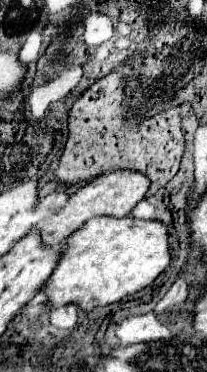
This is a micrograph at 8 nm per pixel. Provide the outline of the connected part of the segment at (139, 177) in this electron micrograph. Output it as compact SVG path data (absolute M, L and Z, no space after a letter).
M118 170L118 172L98 176L98 178L90 180L84 188L78 188L74 194L70 194L66 206L60 208L54 216L40 220L34 226L34 230L42 234L42 242L46 246L58 246L68 238L68 234L76 232L86 220L90 220L94 216L124 218L126 214L130 214L130 210L146 196L148 184L150 184L150 180L144 174L130 172L130 170Z

